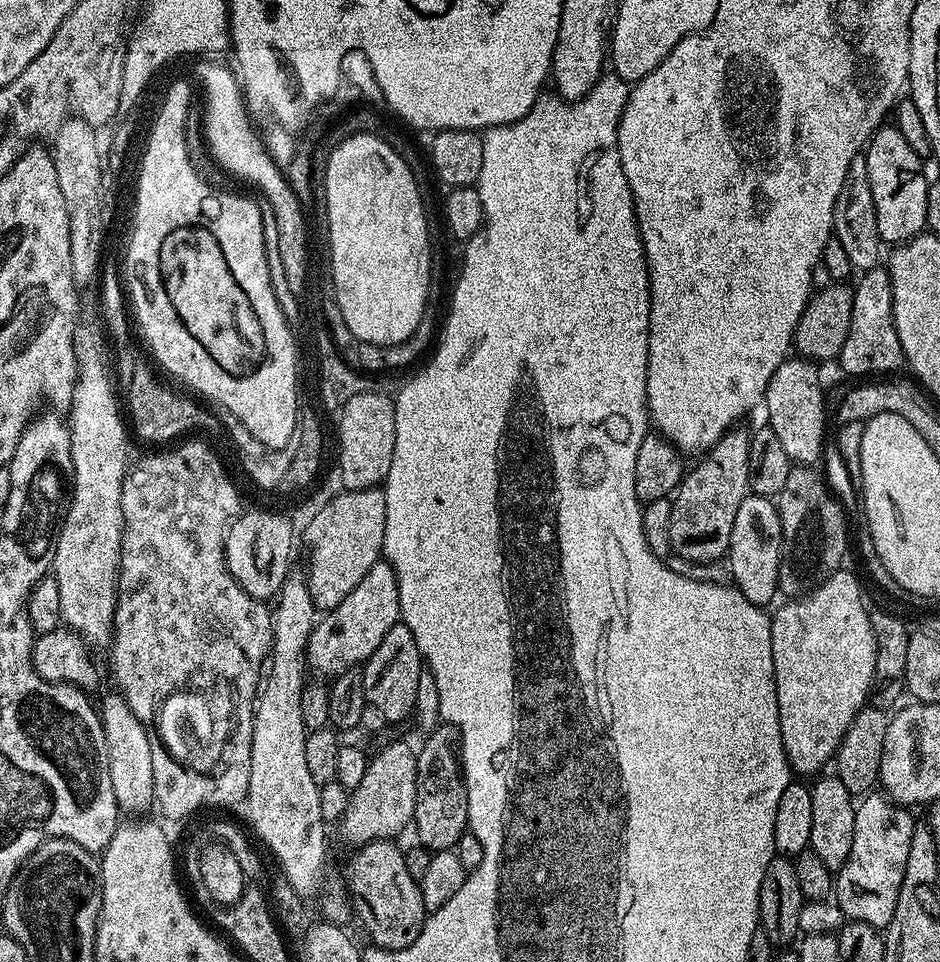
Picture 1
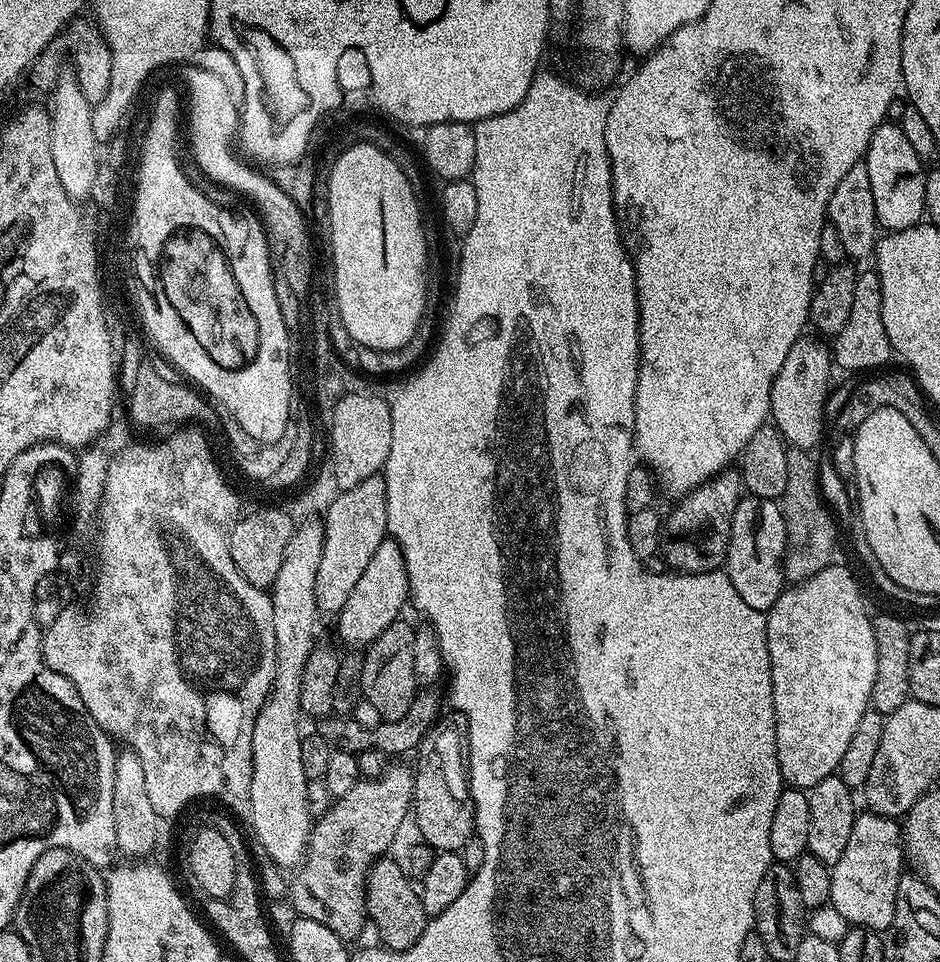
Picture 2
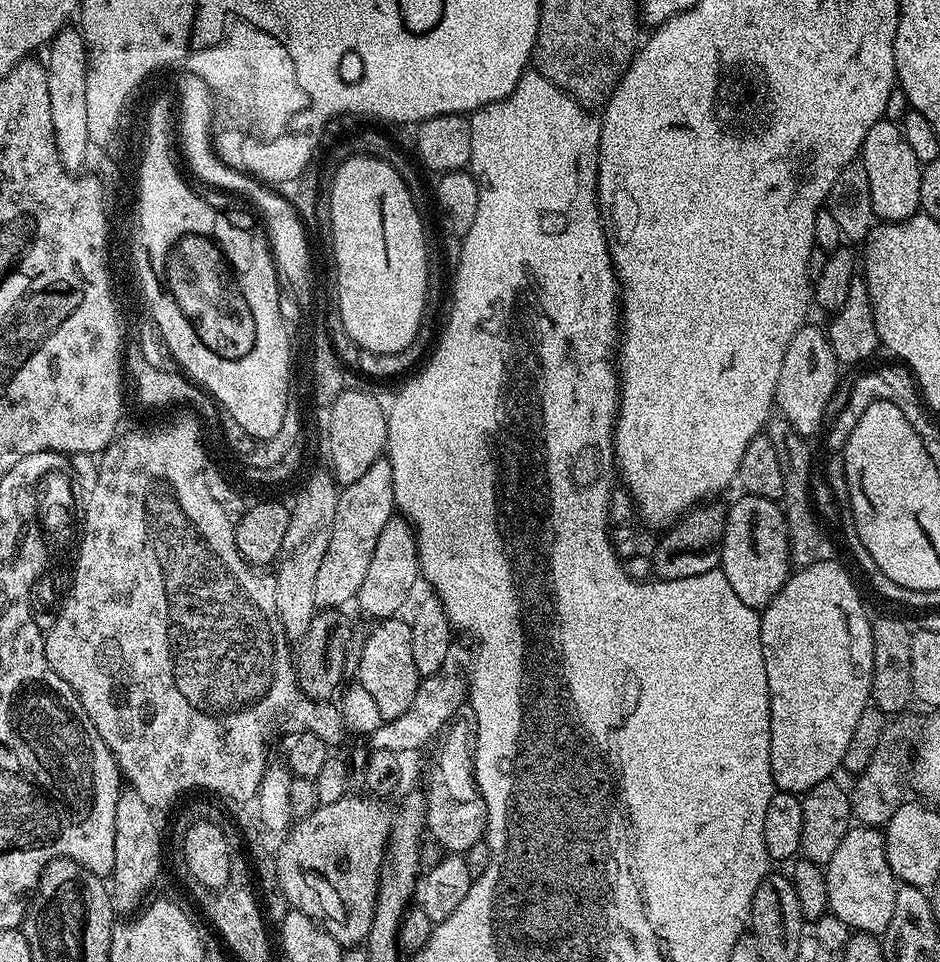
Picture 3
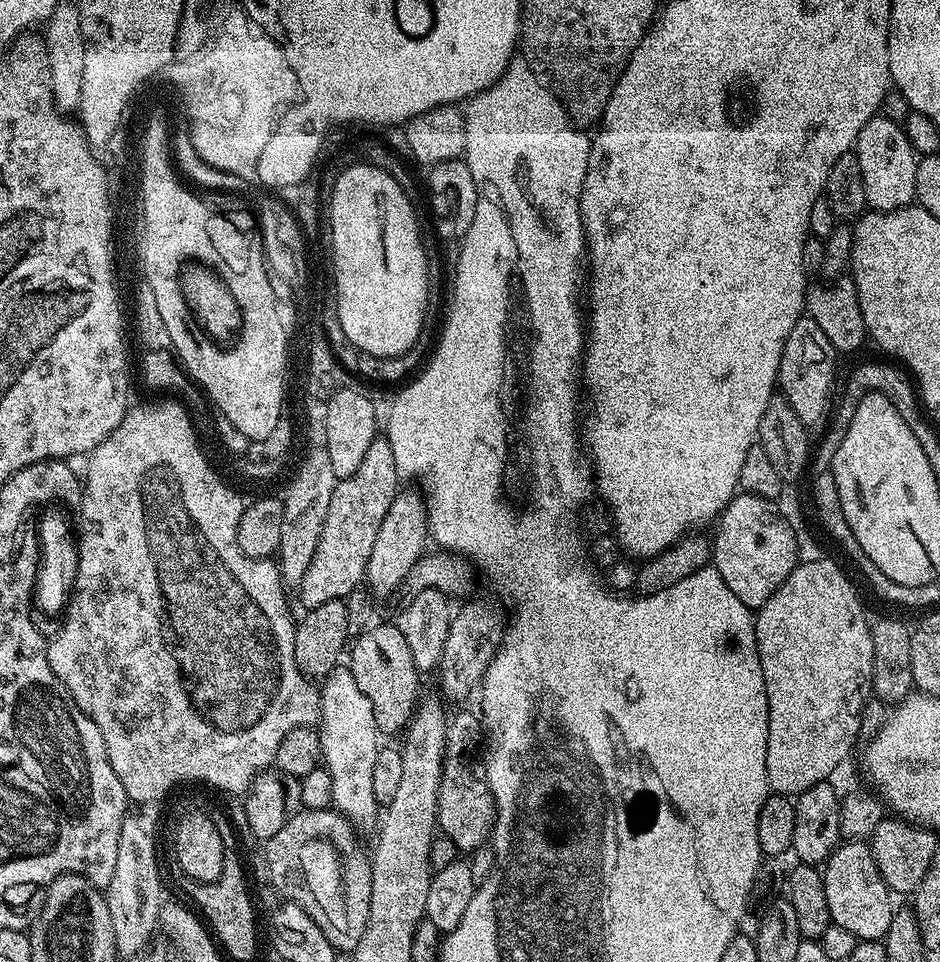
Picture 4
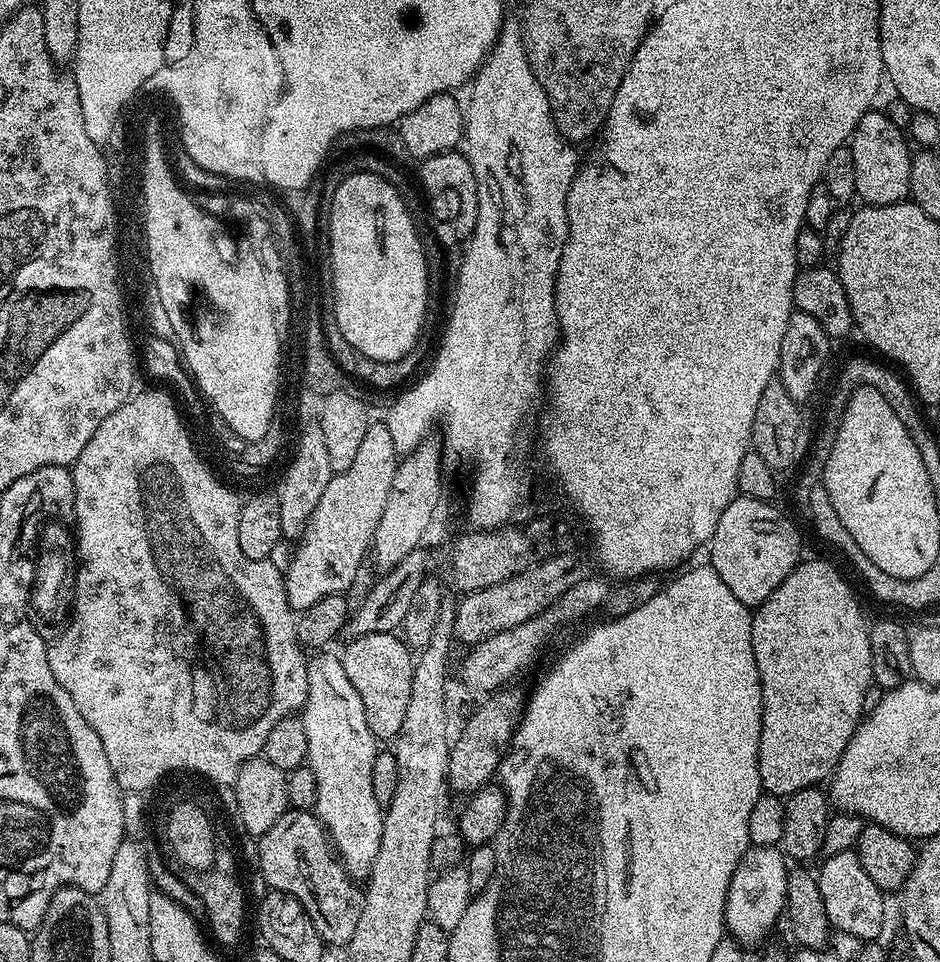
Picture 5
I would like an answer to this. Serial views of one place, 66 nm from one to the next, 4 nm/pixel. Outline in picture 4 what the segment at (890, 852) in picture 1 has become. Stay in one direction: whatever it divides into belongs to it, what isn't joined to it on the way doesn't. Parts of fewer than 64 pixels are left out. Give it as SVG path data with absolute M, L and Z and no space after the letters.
M850 840L833 850L822 868L826 886L826 906L830 906L832 923L850 930L857 940L883 941L894 915L893 893L886 886L874 862L871 847L864 840Z

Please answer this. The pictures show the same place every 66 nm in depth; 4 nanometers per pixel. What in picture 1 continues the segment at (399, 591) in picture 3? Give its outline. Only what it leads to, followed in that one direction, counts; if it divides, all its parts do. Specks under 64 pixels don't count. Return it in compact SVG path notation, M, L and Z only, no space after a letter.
M381 558L370 570L366 578L342 598L337 608L329 608L316 621L316 629L310 634L308 643L307 667L321 672L327 678L333 678L344 671L350 671L363 665L365 660L378 650L378 642L386 638L386 633L400 620L400 595L398 578L391 564Z

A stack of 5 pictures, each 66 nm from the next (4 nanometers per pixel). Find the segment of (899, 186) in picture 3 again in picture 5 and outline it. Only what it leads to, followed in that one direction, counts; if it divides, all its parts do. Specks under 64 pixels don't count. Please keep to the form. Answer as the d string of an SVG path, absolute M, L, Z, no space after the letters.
M873 110L865 114L854 130L850 147L854 154L854 182L856 196L865 205L898 204L909 195L910 162L913 153L908 152L909 141L898 126L894 126L883 111Z

